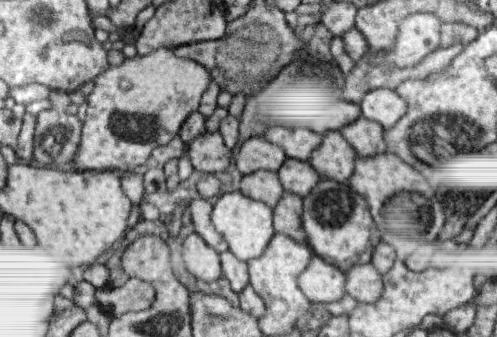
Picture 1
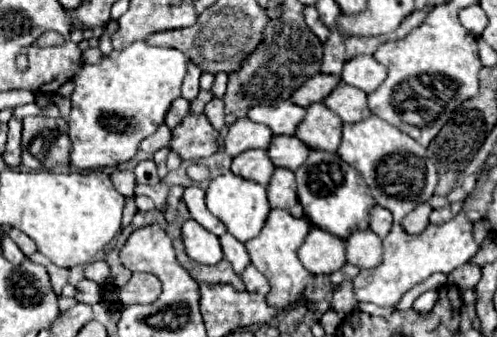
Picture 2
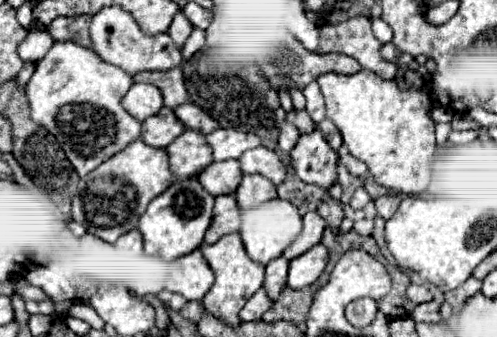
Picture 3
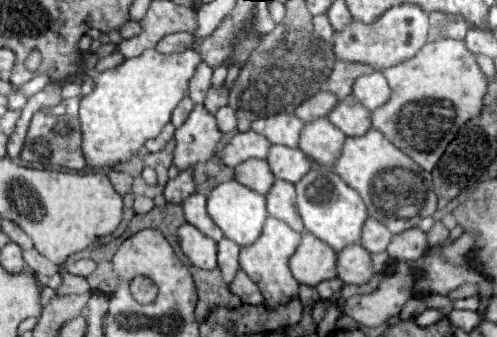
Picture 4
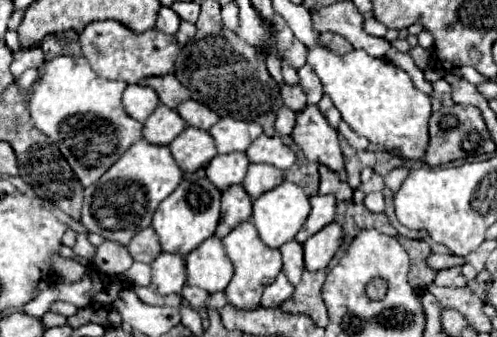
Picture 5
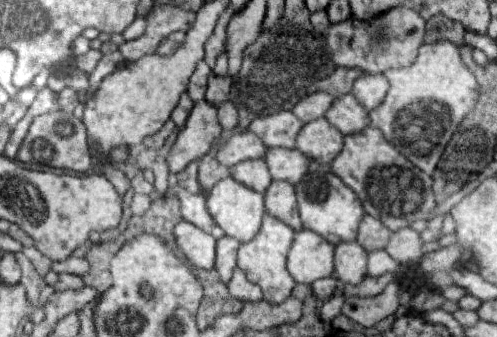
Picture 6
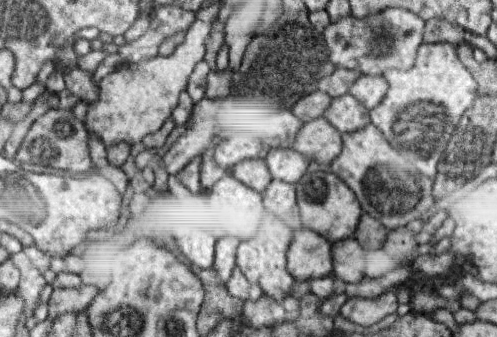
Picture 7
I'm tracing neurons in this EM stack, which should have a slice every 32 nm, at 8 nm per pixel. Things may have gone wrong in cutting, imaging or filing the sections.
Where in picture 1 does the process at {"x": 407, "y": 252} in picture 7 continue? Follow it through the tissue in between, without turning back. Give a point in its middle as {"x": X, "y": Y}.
{"x": 420, "y": 260}

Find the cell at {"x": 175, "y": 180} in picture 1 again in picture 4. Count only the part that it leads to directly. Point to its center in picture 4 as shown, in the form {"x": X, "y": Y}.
{"x": 161, "y": 162}

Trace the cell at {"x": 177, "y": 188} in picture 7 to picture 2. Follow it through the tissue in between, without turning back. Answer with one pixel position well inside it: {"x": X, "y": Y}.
{"x": 195, "y": 197}

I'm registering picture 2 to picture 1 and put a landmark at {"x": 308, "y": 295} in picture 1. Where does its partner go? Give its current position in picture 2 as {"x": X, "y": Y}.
{"x": 311, "y": 268}

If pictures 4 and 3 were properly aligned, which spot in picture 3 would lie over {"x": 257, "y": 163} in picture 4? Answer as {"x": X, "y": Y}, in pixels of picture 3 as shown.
{"x": 253, "y": 179}

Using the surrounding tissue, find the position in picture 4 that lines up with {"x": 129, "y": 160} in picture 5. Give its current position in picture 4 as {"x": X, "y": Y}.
{"x": 384, "y": 148}

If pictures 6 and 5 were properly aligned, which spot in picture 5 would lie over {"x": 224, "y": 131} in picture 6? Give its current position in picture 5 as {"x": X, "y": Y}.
{"x": 288, "y": 134}

